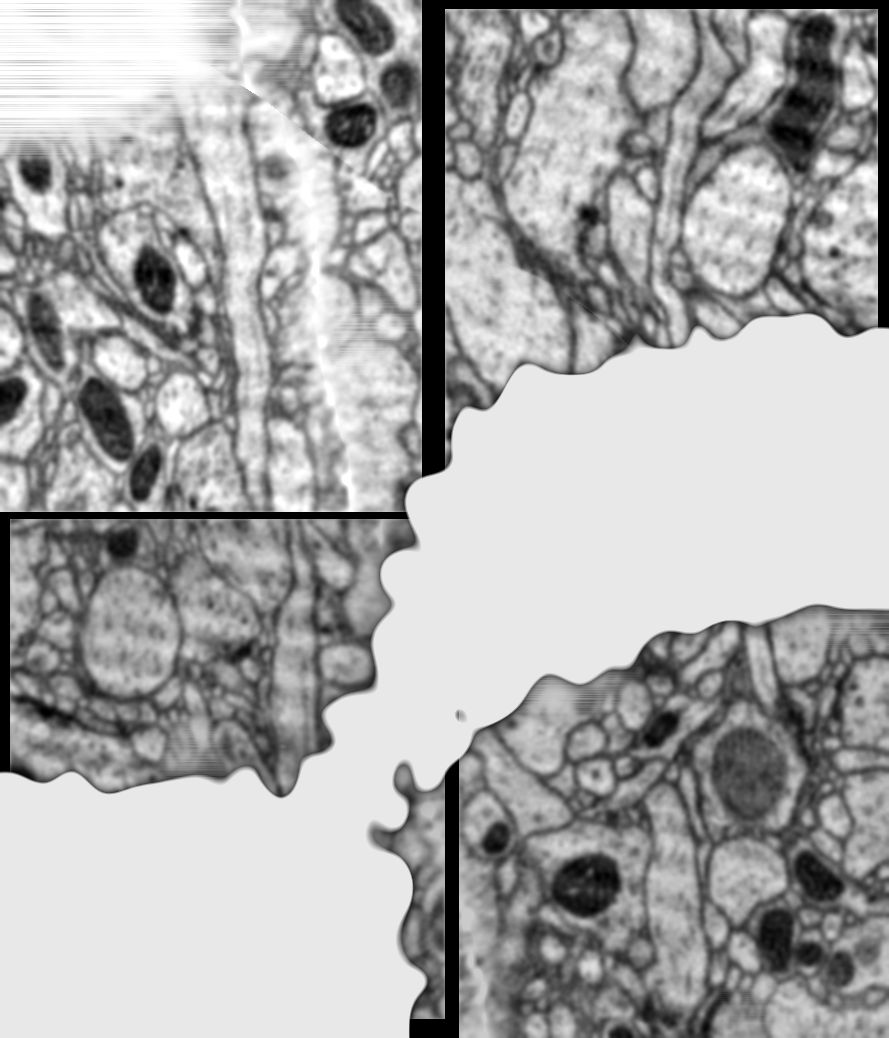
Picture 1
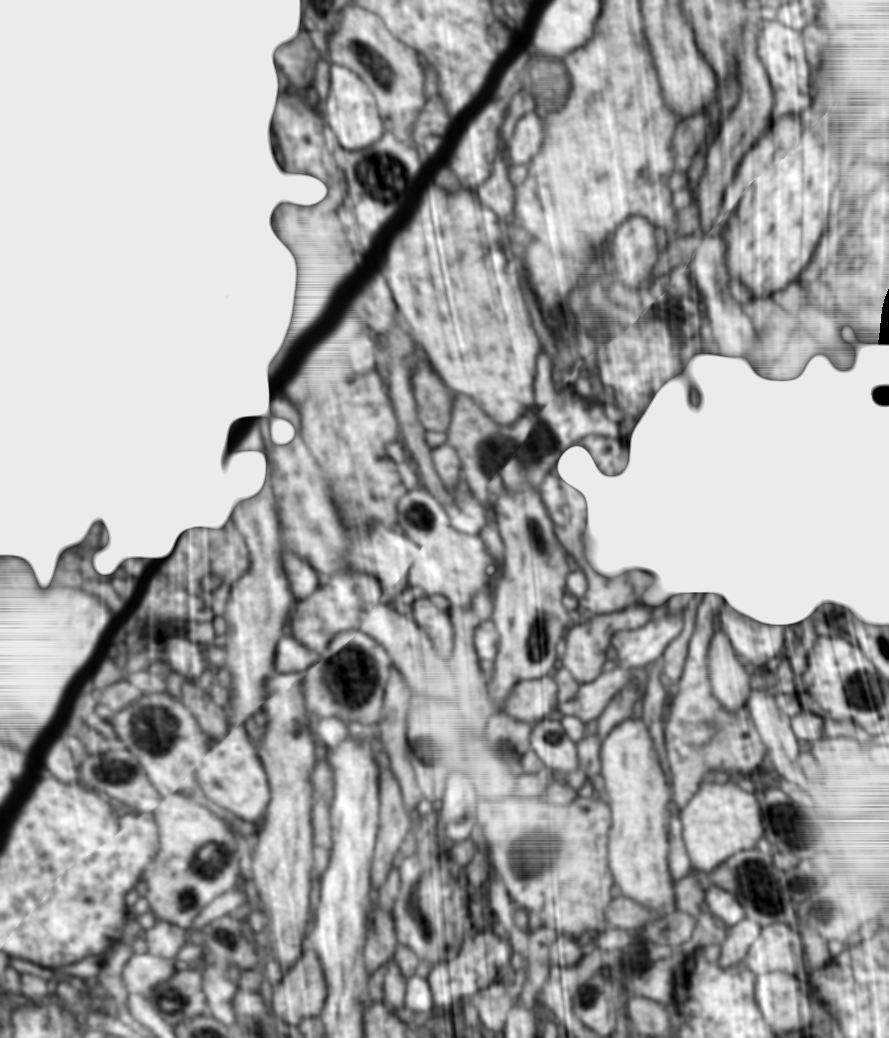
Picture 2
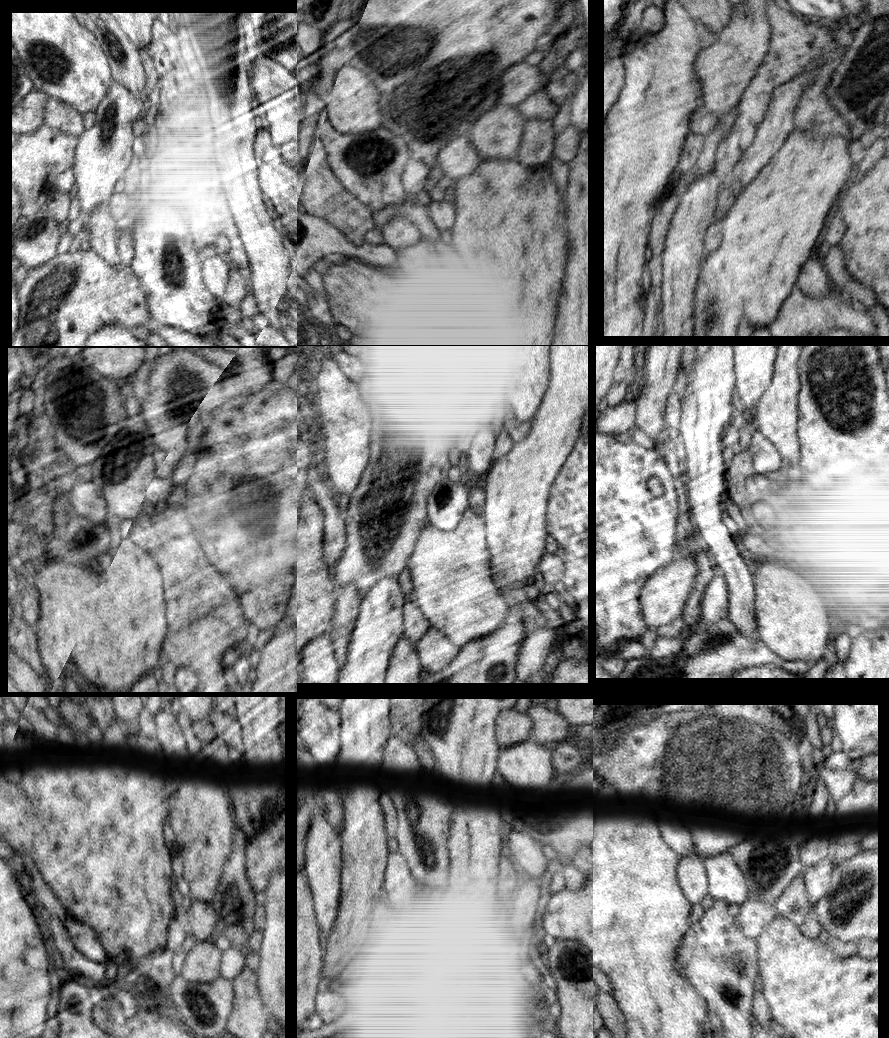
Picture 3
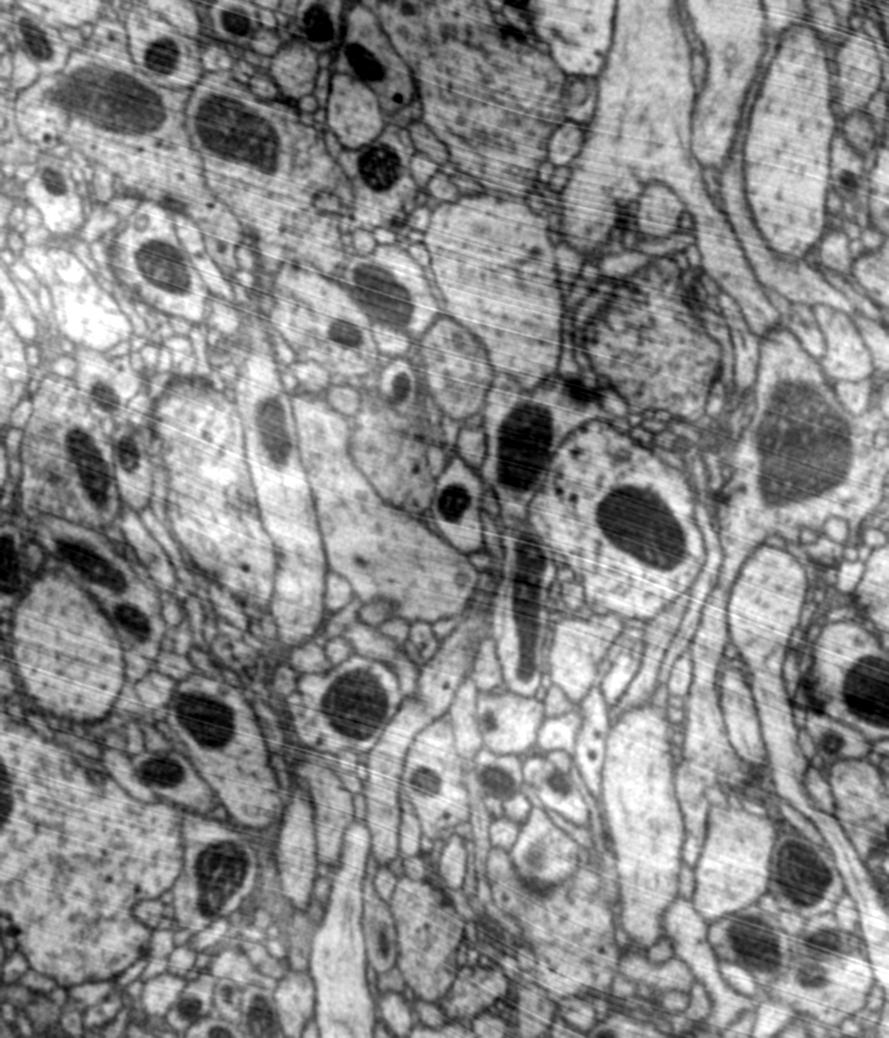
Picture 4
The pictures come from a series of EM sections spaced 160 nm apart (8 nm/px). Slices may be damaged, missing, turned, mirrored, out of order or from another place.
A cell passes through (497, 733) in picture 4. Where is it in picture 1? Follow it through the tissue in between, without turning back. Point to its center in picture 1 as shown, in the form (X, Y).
(588, 741)

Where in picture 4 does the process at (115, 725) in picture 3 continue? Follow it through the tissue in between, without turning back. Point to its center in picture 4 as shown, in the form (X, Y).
(120, 768)

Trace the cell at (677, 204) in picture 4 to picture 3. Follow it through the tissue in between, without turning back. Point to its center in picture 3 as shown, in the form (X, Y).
(684, 253)

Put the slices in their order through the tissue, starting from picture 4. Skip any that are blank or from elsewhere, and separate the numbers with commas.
4, 2, 1, 3

